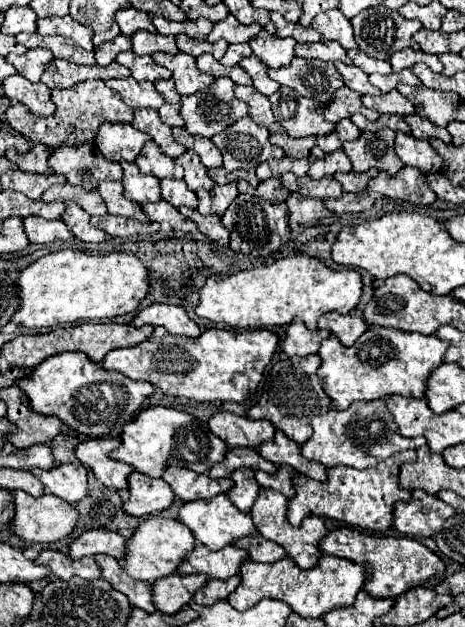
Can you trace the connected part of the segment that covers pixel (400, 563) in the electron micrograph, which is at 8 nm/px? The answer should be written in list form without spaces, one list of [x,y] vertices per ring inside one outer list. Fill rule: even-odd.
[[[339,527],[335,531],[329,531],[319,541],[319,549],[325,555],[343,557],[343,559],[363,565],[365,575],[367,575],[363,589],[375,595],[377,599],[387,599],[387,597],[395,599],[401,593],[409,591],[411,587],[421,585],[427,579],[437,577],[445,571],[445,563],[433,551],[429,551],[425,545],[421,545],[419,541],[411,537],[381,537],[381,535],[363,533],[351,527]]]

